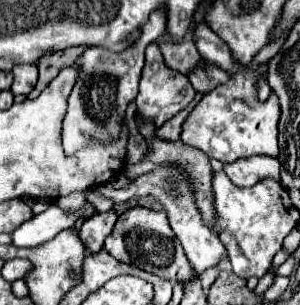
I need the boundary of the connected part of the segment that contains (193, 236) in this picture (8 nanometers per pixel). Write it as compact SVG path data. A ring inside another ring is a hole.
M166 162L166 164L162 164L162 166L156 166L152 172L144 174L144 176L138 176L138 178L130 184L130 188L114 190L110 184L102 184L98 190L100 190L106 198L112 198L114 202L126 202L126 200L134 198L136 194L138 194L138 196L152 196L152 198L156 198L156 200L160 202L160 206L166 210L168 220L170 220L170 228L174 230L174 234L176 234L176 238L180 240L180 244L182 244L182 248L184 248L184 252L186 252L186 256L188 256L192 268L194 268L198 274L202 274L206 268L216 266L216 264L224 258L226 250L224 250L220 238L218 238L210 228L206 228L206 226L202 224L202 216L200 216L200 210L196 208L194 188L192 188L192 184L190 184L190 176L186 174L186 170L184 170L182 166L178 166L178 164L168 164L168 162Z

